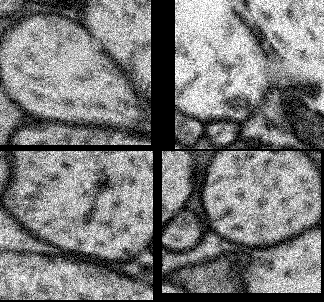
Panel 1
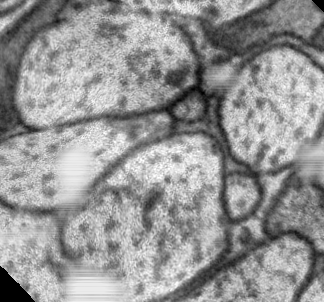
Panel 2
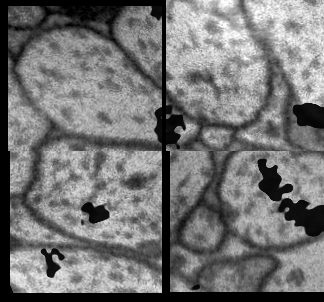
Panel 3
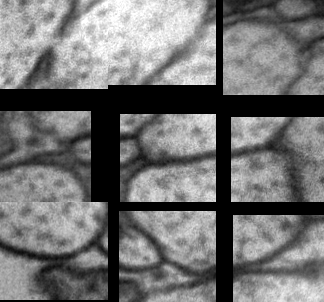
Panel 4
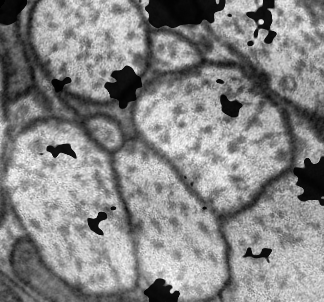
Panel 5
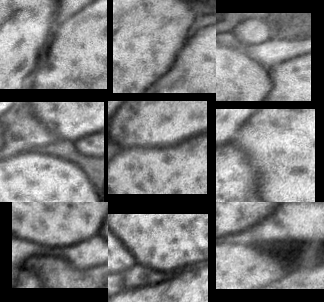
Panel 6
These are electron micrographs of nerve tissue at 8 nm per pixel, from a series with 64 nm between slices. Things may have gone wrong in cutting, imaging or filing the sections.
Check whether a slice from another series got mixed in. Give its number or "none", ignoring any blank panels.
none

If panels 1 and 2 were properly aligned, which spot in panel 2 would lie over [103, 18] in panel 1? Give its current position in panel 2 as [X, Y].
[36, 114]

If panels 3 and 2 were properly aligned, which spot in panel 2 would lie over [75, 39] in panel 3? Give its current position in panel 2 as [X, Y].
[15, 146]

